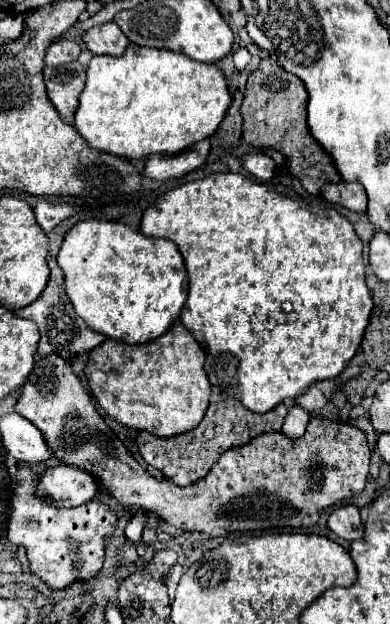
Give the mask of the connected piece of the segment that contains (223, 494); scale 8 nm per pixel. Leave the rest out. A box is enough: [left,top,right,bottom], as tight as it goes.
[16,355,370,537]

